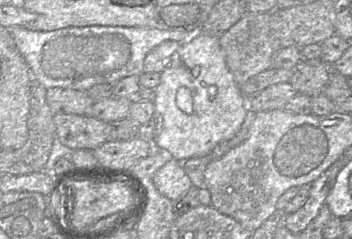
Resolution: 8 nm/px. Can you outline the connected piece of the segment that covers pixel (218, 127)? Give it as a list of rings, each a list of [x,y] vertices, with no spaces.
[[[201,31],[192,35],[181,43],[170,64],[160,75],[160,82],[155,88],[155,134],[152,141],[157,150],[167,150],[174,159],[184,162],[190,158],[209,155],[218,144],[232,139],[240,131],[248,104],[226,64],[218,35]]]

